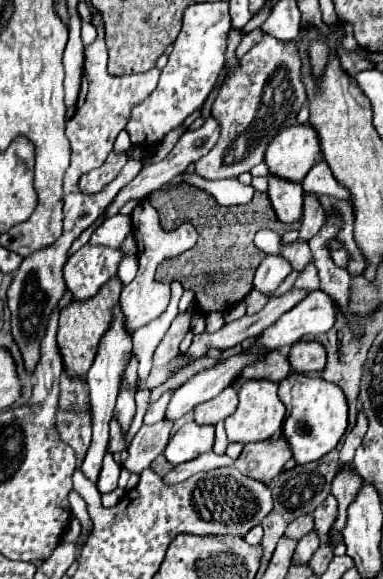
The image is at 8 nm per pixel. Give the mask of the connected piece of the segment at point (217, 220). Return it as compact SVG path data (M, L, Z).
M180 184L166 192L152 192L148 196L150 204L160 214L160 224L164 230L174 230L184 220L192 222L198 232L198 242L194 248L182 252L176 258L164 260L156 270L156 280L170 284L178 280L184 290L194 292L194 304L200 314L208 312L228 312L236 302L244 300L252 290L252 278L258 264L264 260L264 252L254 246L254 234L260 228L274 232L286 232L286 226L274 218L274 210L266 194L258 192L246 206L220 206L214 196L190 184Z

